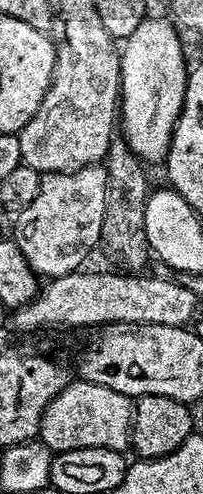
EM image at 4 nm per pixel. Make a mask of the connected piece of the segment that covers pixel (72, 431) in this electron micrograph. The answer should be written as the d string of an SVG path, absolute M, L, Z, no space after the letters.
M78 378L67 383L64 390L60 390L60 394L56 394L56 398L52 398L52 402L48 402L48 406L44 410L44 414L40 418L40 426L38 427L37 439L42 441L44 446L48 446L51 453L57 454L60 452L67 452L68 450L84 450L85 448L102 447L108 450L125 453L130 448L130 428L134 424L134 406L131 397L124 394L116 394L116 390L108 390L108 386L96 386L96 382L88 382L87 380Z

